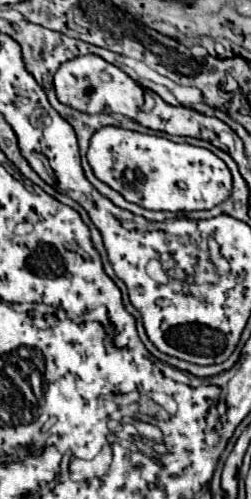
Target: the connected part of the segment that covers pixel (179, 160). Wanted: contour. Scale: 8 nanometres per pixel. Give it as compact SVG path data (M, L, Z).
M119 126L99 128L89 144L87 160L99 180L123 194L125 200L135 202L147 210L171 210L171 212L191 212L191 210L211 210L219 202L225 202L233 188L233 176L227 164L209 152L207 148L197 148L191 144L177 144L161 136L141 134L125 130Z

